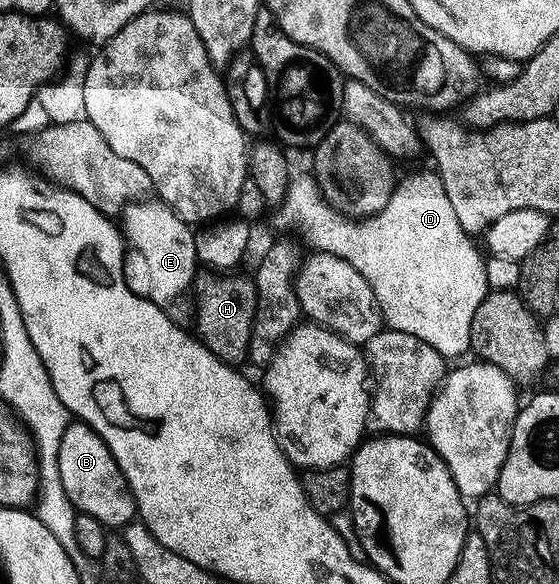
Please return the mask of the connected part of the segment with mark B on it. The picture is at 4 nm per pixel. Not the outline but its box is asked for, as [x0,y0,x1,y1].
[59,419,136,531]

